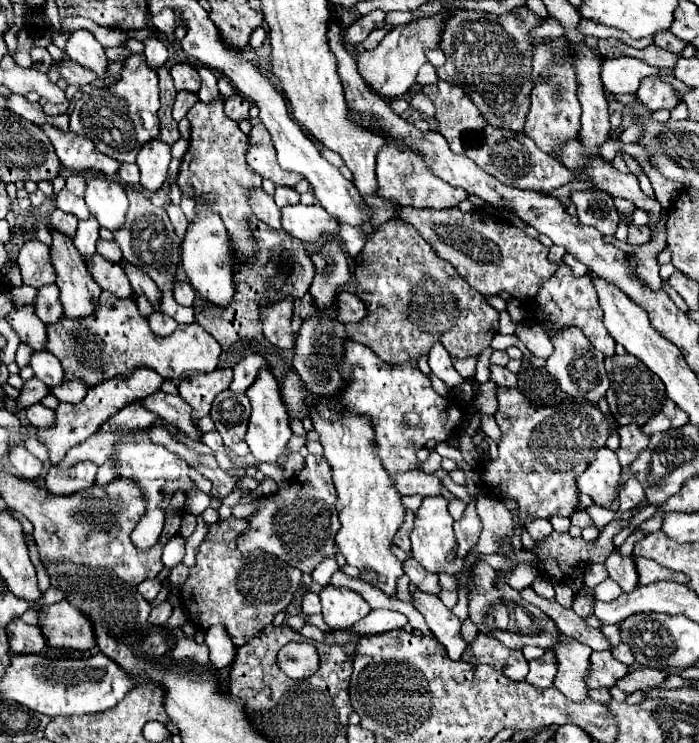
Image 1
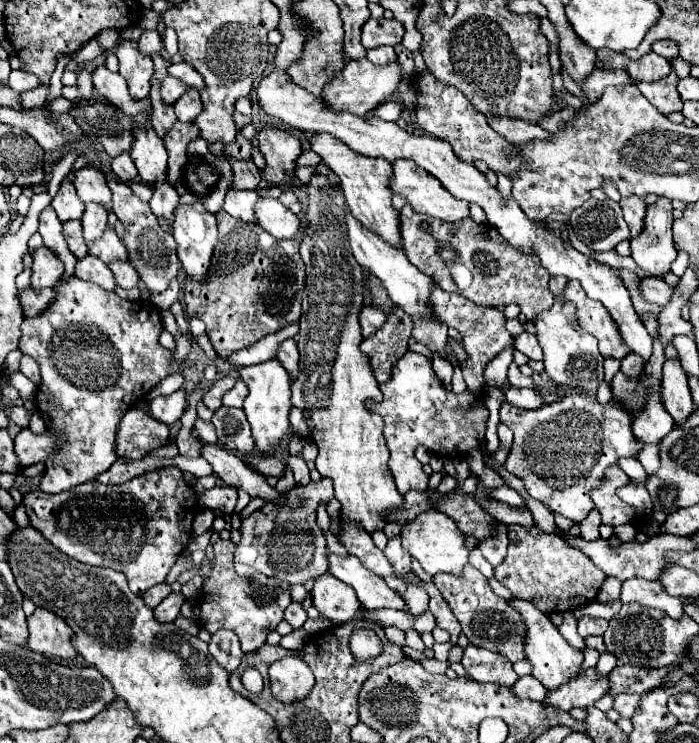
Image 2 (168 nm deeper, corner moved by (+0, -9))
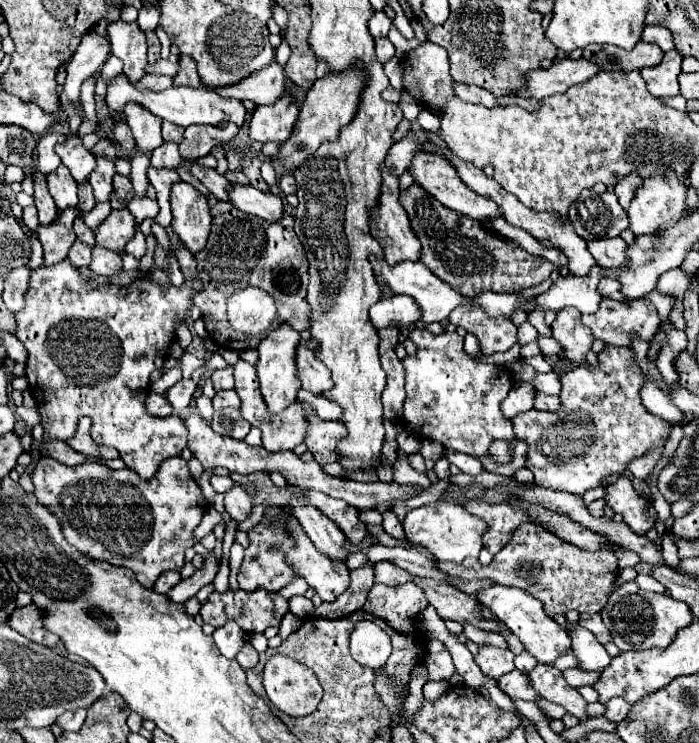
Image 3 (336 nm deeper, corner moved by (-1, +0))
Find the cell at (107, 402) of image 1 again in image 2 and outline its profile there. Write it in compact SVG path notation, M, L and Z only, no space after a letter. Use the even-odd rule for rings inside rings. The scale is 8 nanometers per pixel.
M22 429L14 439L14 449L20 467L30 467L38 461L46 461L56 453L56 437L48 431L34 435L30 429Z

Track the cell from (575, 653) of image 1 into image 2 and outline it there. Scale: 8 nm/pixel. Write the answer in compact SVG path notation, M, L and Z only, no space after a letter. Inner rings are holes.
M508 599L508 605L514 605L514 609L522 615L522 621L526 625L524 655L526 655L528 663L532 665L532 677L536 677L550 691L558 689L560 685L564 685L566 681L570 681L580 671L584 655L580 651L576 651L574 647L570 647L568 641L564 641L564 637L560 635L558 627L552 625L552 621L548 619L548 615L544 615L542 611L538 611L530 601Z

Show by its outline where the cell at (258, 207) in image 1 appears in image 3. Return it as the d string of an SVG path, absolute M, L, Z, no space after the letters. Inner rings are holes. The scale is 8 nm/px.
M193 162L193 166L191 166L191 174L193 174L197 180L201 180L201 182L205 184L205 188L211 190L211 192L217 196L217 200L229 202L231 182L229 182L225 176L217 174L217 172L211 170L211 168L201 168L201 166L197 166L195 162Z

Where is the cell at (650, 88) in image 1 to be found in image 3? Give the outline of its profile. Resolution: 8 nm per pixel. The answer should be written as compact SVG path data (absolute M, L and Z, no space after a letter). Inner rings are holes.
M671 50L665 52L665 58L659 66L641 70L641 76L647 82L647 90L655 98L673 98L679 94L677 76L681 74L681 60L683 56L677 50Z

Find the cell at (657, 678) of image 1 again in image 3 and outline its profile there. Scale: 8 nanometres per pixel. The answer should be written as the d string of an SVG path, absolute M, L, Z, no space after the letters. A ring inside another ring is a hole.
M611 698L611 700L607 702L607 712L605 712L605 716L607 716L609 720L613 720L613 722L619 724L619 722L627 716L629 708L631 708L631 704L629 704L627 700L623 700L623 698Z

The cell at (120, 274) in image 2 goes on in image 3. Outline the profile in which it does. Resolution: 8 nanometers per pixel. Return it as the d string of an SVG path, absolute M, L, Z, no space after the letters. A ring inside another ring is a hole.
M95 246L93 248L93 264L89 268L101 276L119 276L123 272L123 260L121 260L121 254Z

